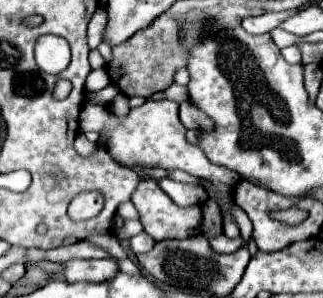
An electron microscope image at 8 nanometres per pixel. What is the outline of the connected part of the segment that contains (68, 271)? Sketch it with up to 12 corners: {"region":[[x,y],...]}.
{"region":[[69,260],[63,264],[67,282],[107,280],[117,264],[105,260]]}

